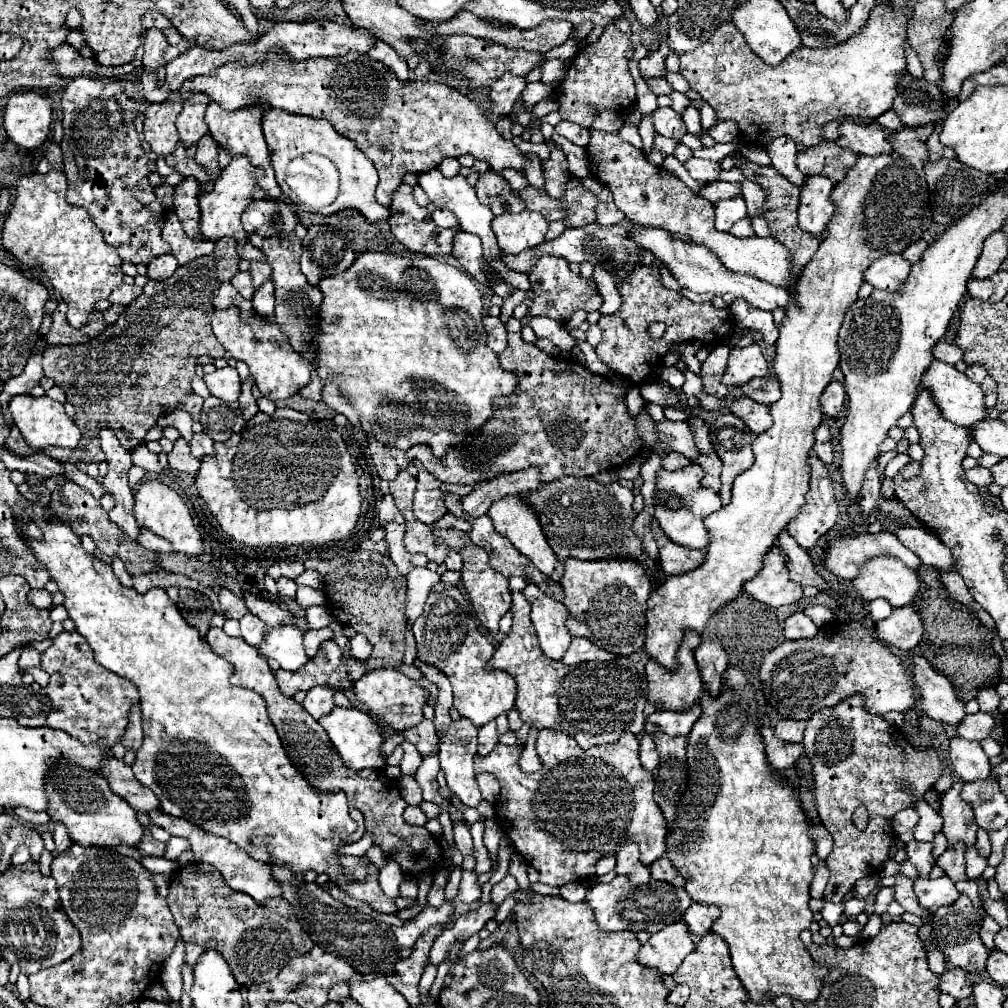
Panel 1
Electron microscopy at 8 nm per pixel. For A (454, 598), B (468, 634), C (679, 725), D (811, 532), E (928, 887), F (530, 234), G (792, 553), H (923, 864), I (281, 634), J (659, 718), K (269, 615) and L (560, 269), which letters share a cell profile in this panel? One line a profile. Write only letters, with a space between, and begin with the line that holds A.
A B
C J
D
E
F
G
H
I
K
L

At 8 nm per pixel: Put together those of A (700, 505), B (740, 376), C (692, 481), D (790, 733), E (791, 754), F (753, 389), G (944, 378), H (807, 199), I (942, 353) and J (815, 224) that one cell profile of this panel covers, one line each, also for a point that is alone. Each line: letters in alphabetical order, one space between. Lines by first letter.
A C
B
D
E
F
G
H J
I

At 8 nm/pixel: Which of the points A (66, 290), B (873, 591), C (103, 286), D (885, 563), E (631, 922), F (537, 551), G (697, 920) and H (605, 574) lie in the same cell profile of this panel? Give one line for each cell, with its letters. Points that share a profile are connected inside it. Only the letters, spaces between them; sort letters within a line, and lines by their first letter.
A C
B D
E
F
G
H

